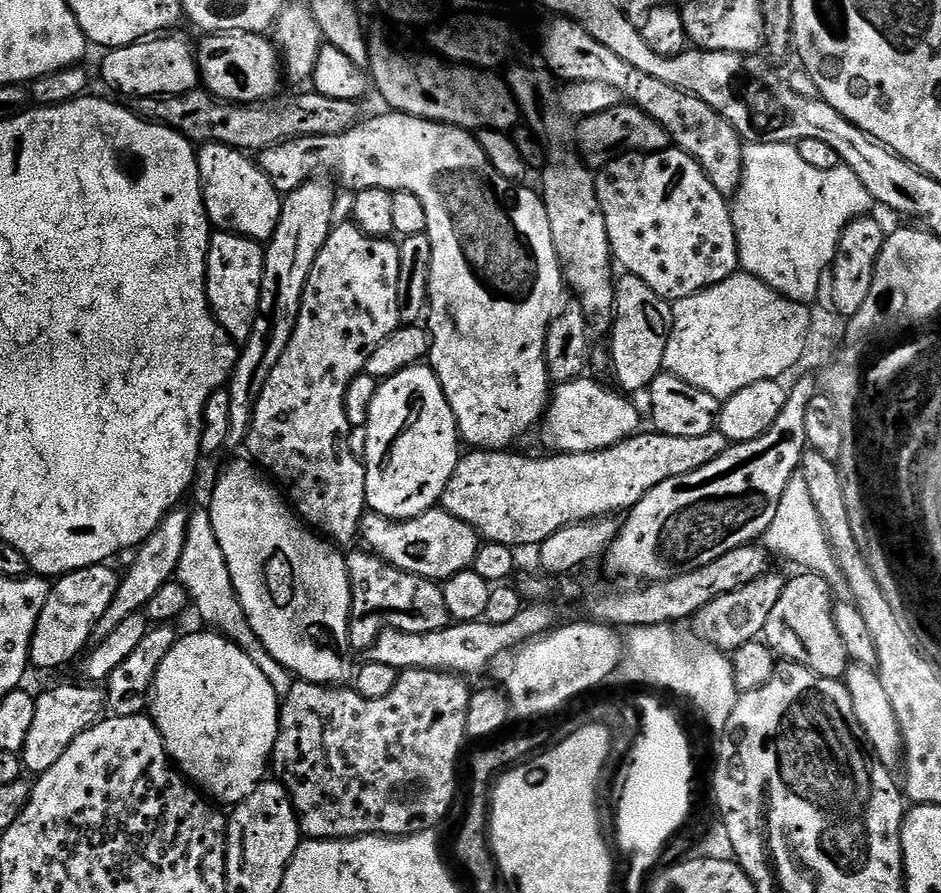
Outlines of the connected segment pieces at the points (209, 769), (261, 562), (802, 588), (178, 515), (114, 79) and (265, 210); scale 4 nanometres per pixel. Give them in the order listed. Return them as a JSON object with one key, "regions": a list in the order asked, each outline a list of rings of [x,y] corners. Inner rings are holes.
{"regions":[[[[215,630],[203,631],[181,635],[170,654],[162,658],[156,683],[152,685],[150,715],[162,734],[164,749],[173,765],[213,801],[221,800],[216,802],[235,806],[254,794],[269,771],[274,742],[280,733],[282,700],[276,695],[274,686],[270,686],[270,678],[250,662],[236,643]]],[[[247,459],[244,460],[234,461],[233,464],[217,478],[216,485],[212,488],[212,505],[207,505],[206,508],[208,515],[212,517],[212,529],[218,538],[218,546],[222,546],[222,554],[226,558],[226,566],[230,566],[230,578],[234,582],[234,590],[242,602],[242,610],[246,614],[246,618],[250,622],[254,634],[262,642],[262,646],[265,650],[267,650],[284,669],[291,672],[293,677],[299,678],[305,684],[343,685],[345,683],[344,675],[348,672],[348,664],[344,661],[344,652],[340,648],[347,649],[349,647],[348,619],[352,616],[352,587],[348,581],[348,562],[345,553],[341,551],[335,543],[325,539],[323,535],[317,534],[315,531],[305,527],[294,515],[293,509],[290,507],[287,499],[285,499],[285,497],[281,495]]],[[[805,571],[803,575],[785,583],[782,598],[778,598],[770,613],[762,639],[777,657],[806,666],[819,676],[840,680],[850,661],[842,636],[838,634],[838,626],[834,626],[834,589],[823,576],[817,576],[815,572]]],[[[173,510],[164,516],[163,522],[155,528],[154,534],[144,540],[135,551],[134,562],[131,564],[127,574],[121,577],[119,586],[116,588],[115,596],[107,607],[106,613],[98,620],[98,625],[92,631],[91,643],[101,644],[108,635],[120,626],[126,618],[134,613],[143,611],[151,598],[158,594],[162,586],[168,584],[174,577],[178,562],[181,560],[182,548],[185,545],[185,534],[188,529],[189,513],[187,511]]],[[[168,34],[163,38],[145,38],[134,44],[127,44],[125,48],[113,48],[107,53],[108,56],[101,66],[100,72],[104,80],[116,92],[125,92],[128,98],[141,96],[181,96],[184,92],[193,91],[198,84],[198,69],[193,45],[184,40]]],[[[205,144],[197,151],[196,161],[208,223],[213,229],[261,242],[271,240],[278,226],[282,193],[274,190],[270,178],[253,157],[230,146]]]]}

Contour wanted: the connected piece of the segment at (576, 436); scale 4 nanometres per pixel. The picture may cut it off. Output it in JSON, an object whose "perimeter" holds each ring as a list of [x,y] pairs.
{"perimeter":[[[581,378],[556,384],[542,421],[544,440],[557,453],[597,452],[628,440],[641,431],[640,412],[627,395],[611,392],[596,380]]]}

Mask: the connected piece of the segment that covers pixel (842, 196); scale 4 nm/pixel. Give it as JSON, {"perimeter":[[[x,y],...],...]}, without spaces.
{"perimeter":[[[745,143],[744,146],[744,183],[735,197],[734,203],[731,205],[732,221],[734,222],[734,230],[736,231],[736,249],[740,255],[740,268],[748,272],[754,278],[758,278],[762,282],[766,282],[766,286],[770,286],[778,294],[782,294],[787,300],[793,300],[799,304],[811,305],[812,299],[820,292],[820,283],[825,283],[826,273],[831,269],[835,259],[836,251],[840,245],[842,234],[848,228],[853,220],[858,220],[869,215],[868,212],[874,208],[874,201],[870,190],[866,190],[866,186],[862,184],[858,178],[858,174],[854,174],[847,166],[841,166],[834,170],[818,170],[815,166],[809,166],[800,153],[799,147],[795,144],[750,144]]]}

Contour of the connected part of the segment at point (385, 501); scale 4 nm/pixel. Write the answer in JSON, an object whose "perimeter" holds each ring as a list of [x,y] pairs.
{"perimeter":[[[421,362],[388,377],[387,380],[379,381],[376,385],[374,402],[370,402],[368,423],[362,435],[364,435],[362,463],[366,478],[366,498],[371,511],[395,522],[421,516],[440,504],[442,494],[446,490],[446,482],[450,482],[450,474],[454,474],[454,466],[458,466],[460,461],[462,441],[454,418],[454,410],[450,410],[450,402],[446,402],[446,394],[432,367]]]}

